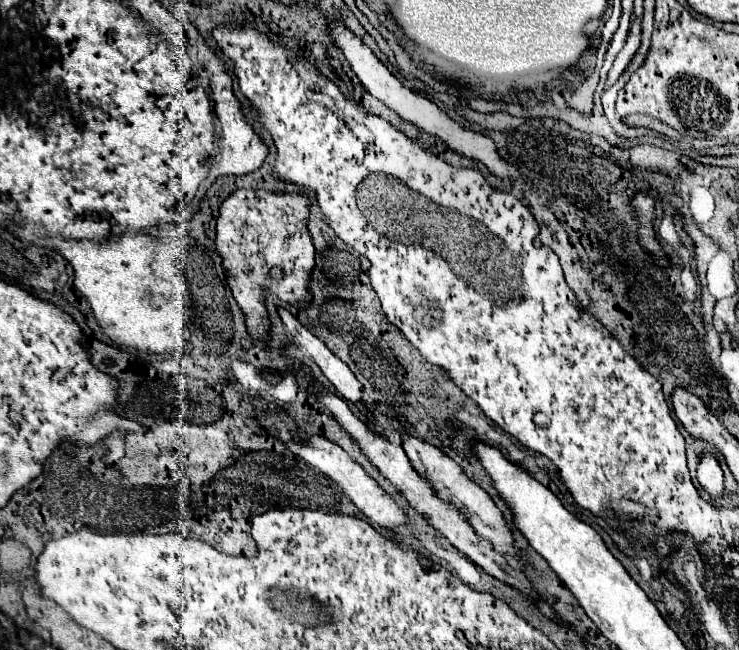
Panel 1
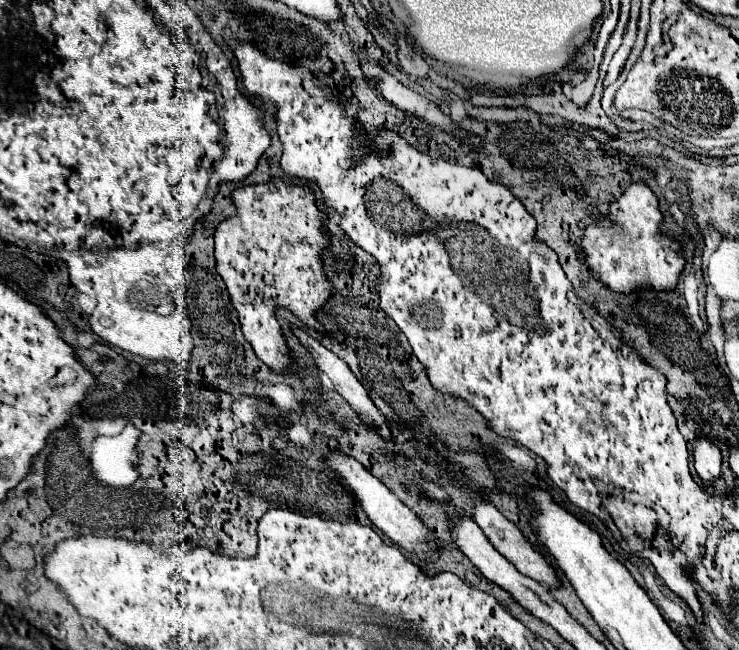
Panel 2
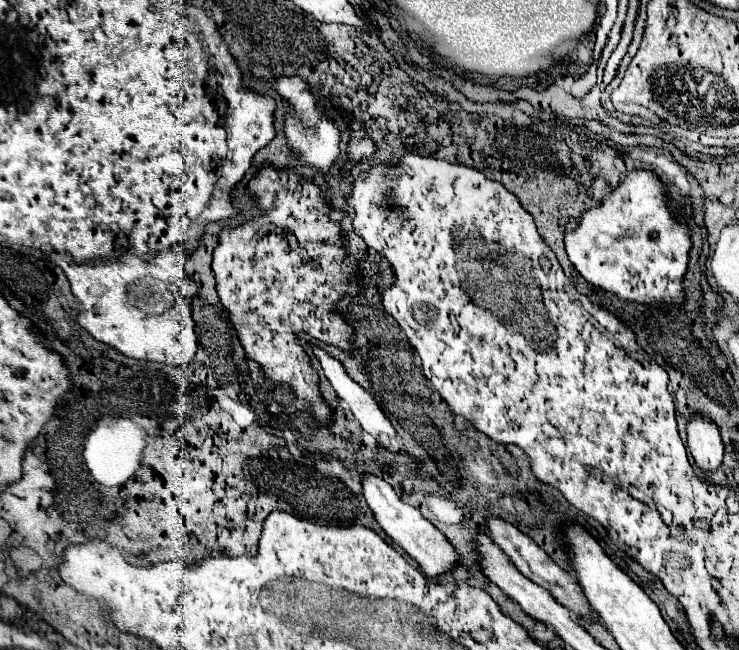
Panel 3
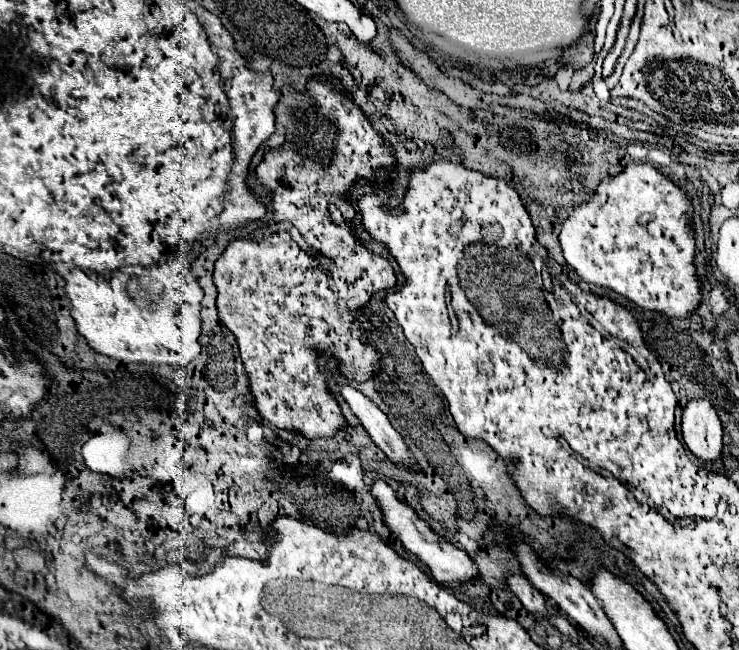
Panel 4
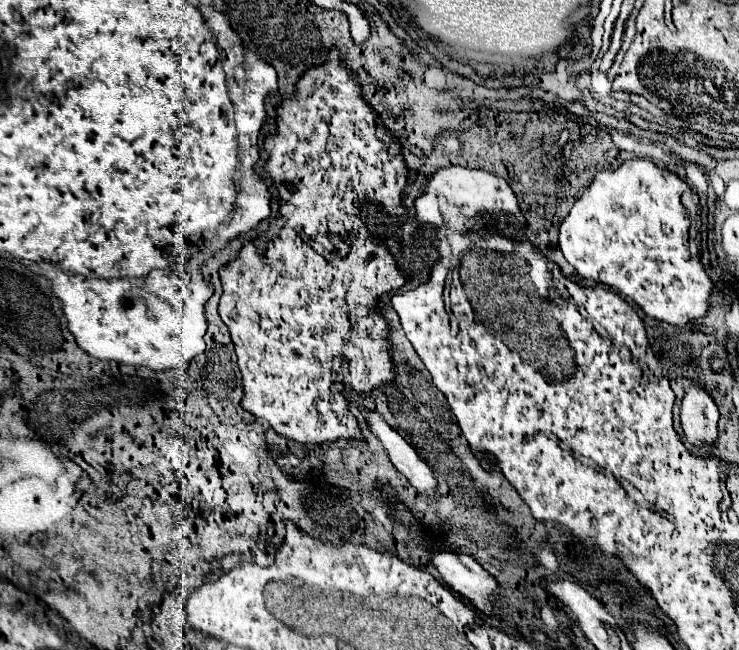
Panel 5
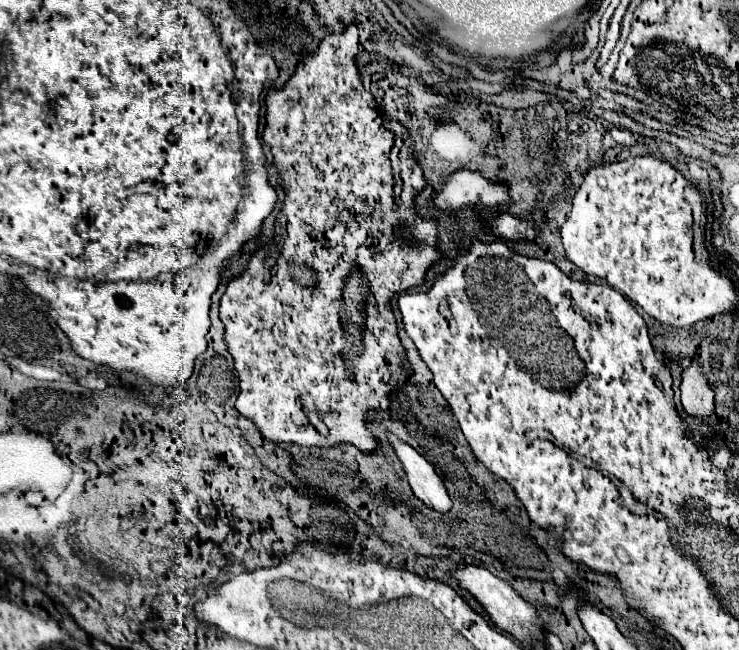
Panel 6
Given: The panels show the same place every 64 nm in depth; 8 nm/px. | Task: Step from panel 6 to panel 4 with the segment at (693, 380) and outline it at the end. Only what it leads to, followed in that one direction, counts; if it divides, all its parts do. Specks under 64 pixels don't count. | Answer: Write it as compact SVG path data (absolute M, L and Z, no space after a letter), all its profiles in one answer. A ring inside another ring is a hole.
M688 400L682 412L682 436L688 450L702 462L714 462L722 454L722 422L708 400Z

